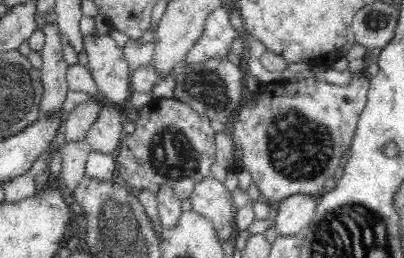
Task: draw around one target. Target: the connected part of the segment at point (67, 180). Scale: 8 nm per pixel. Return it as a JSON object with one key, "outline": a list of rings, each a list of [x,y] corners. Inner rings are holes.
{"outline":[[[87,140],[67,141],[63,146],[63,159],[61,184],[72,194],[77,190],[77,187],[85,181],[84,169],[86,161],[91,151],[91,146]]]}

